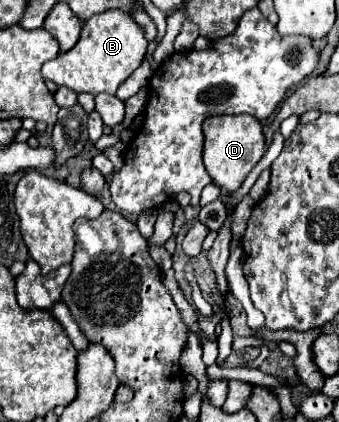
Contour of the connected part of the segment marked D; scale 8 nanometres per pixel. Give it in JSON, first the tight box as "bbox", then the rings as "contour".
{"bbox":[203,114,265,192],"contour":[[[249,114],[209,116],[203,124],[203,132],[205,132],[203,162],[213,184],[221,186],[227,192],[237,190],[265,152],[265,134],[261,122]]]}

